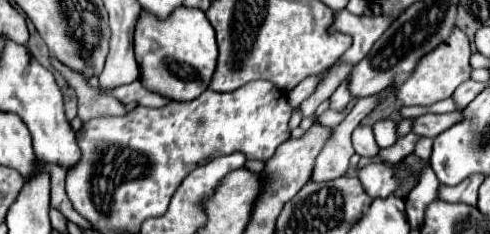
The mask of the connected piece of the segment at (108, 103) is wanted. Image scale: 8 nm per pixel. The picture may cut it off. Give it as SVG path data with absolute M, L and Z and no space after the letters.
M50 58L52 66L56 72L60 72L66 82L76 90L76 96L78 96L78 116L80 120L90 120L90 118L96 118L96 116L102 116L102 114L114 114L114 116L122 116L126 114L124 106L112 98L112 96L100 96L90 84L88 84L88 78L70 70L68 66L64 66L62 62L58 62L56 58Z

